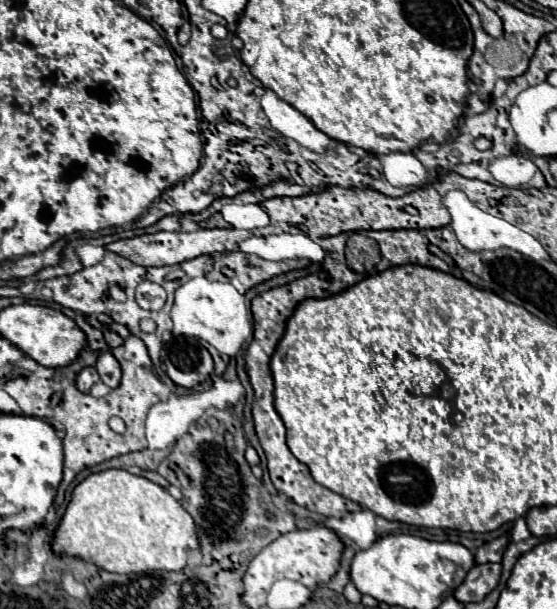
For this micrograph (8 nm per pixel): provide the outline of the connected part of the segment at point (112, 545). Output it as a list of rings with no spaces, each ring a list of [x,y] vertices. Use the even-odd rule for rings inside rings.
[[[121,468],[89,474],[71,494],[71,502],[51,536],[53,554],[77,556],[95,566],[117,572],[181,570],[189,552],[199,548],[193,518],[179,500],[169,496],[159,484]]]

